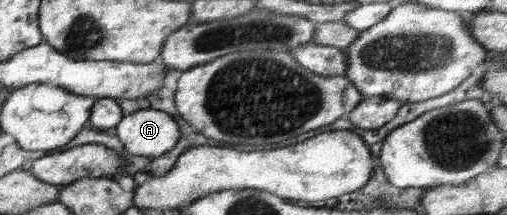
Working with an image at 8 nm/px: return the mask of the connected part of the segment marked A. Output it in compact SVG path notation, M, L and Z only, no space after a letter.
M156 109L121 116L115 127L116 136L132 155L159 157L180 139L178 124L168 113Z

